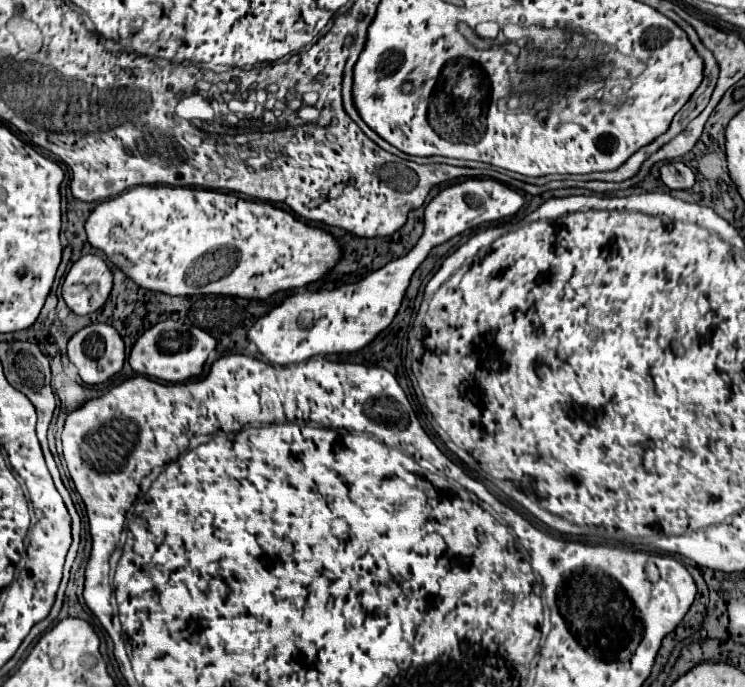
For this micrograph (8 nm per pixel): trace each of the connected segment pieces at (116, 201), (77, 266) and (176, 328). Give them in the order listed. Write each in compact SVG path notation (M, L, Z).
M136 186L126 194L100 202L86 224L88 244L100 250L136 286L168 296L236 296L266 300L276 292L302 288L324 278L342 258L336 238L316 226L308 226L278 206L260 200L238 198L218 190L194 186Z
M94 254L82 256L68 270L62 284L62 298L74 314L98 310L112 290L112 272L108 264Z
M164 320L146 330L134 344L130 352L130 366L136 374L158 378L164 382L184 382L192 376L198 376L202 372L204 362L208 360L210 352L214 352L216 340L196 328L196 326L186 326L174 320Z

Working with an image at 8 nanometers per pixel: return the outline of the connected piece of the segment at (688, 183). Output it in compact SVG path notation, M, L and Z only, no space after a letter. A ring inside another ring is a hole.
M668 162L660 168L662 182L674 190L688 190L694 186L694 172L682 162Z

